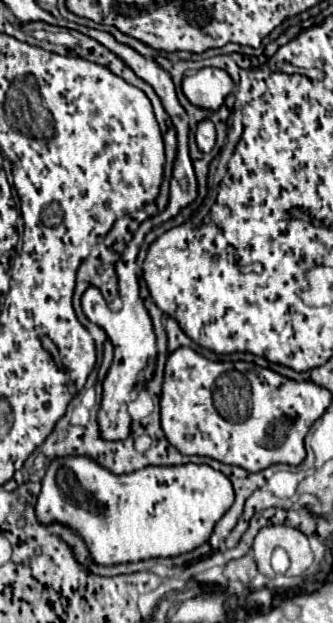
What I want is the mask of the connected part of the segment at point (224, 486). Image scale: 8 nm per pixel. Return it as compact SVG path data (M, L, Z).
M87 455L55 457L41 481L43 489L37 501L37 519L41 523L65 523L73 527L89 545L91 557L99 565L117 565L151 557L175 557L203 545L215 523L233 505L233 485L209 465L179 465L179 467L143 467L131 475L115 475Z

